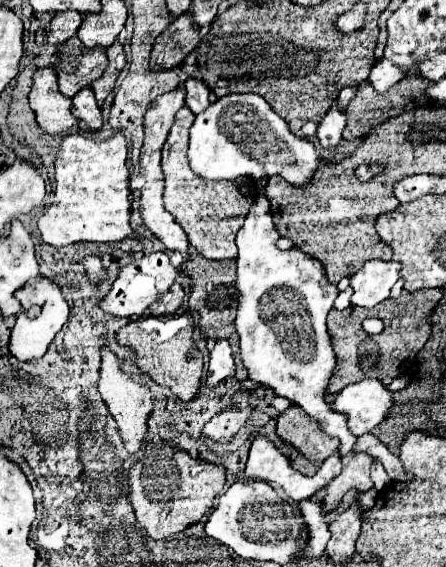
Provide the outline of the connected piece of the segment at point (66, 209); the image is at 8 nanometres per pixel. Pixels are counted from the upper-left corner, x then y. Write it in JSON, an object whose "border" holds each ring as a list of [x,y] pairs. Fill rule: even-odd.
{"border":[[[68,134],[64,136],[58,158],[56,158],[56,186],[54,186],[54,202],[46,208],[46,212],[38,220],[38,228],[42,240],[46,244],[52,244],[56,248],[68,246],[74,242],[116,242],[124,240],[132,234],[130,228],[130,202],[120,202],[116,196],[130,194],[128,188],[128,168],[126,168],[126,140],[122,134],[116,134],[104,142],[94,142],[90,138],[84,138],[80,134]],[[108,230],[118,230],[120,236],[114,234],[114,238],[108,234]]]}

